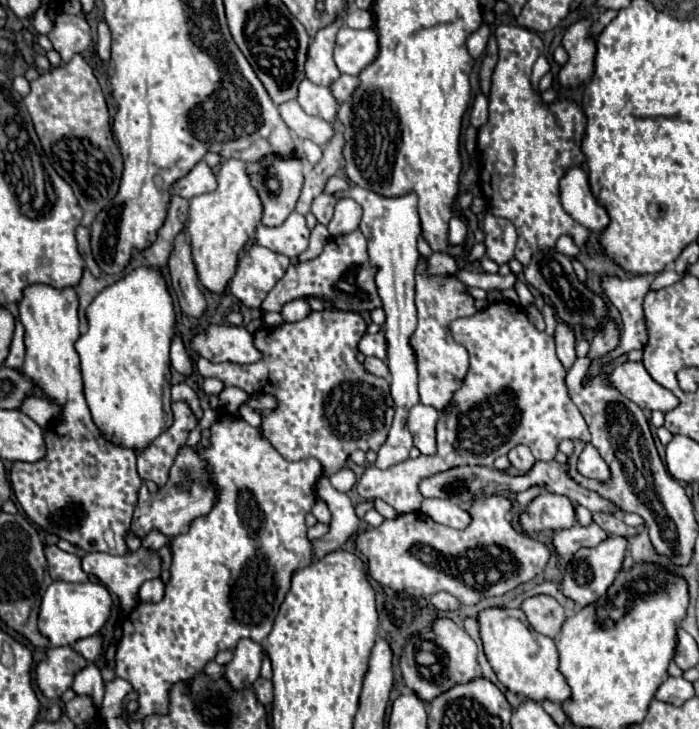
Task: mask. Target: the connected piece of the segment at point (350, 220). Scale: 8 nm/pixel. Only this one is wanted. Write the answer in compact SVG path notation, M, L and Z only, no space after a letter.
M340 199L336 203L336 213L334 213L334 235L346 235L358 229L360 223L360 205L352 199Z

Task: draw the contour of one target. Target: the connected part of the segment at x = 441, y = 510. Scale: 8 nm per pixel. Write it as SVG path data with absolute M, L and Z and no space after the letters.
M424 499L422 501L422 507L420 507L422 513L428 513L428 517L432 517L434 521L442 523L442 525L448 525L448 527L454 527L454 529L464 529L468 527L470 523L470 513L460 509L458 505L452 505L450 501L436 501L436 499Z

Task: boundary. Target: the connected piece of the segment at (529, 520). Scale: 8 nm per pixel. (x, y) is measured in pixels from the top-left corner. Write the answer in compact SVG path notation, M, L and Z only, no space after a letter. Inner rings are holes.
M540 493L518 517L520 527L526 533L538 533L544 529L566 529L576 521L574 505L564 495Z

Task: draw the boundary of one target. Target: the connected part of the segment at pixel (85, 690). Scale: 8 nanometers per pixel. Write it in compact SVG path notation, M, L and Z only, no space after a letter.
M88 663L80 673L76 673L72 691L78 695L90 695L100 707L100 701L104 697L104 681L100 677L100 669L94 663Z

